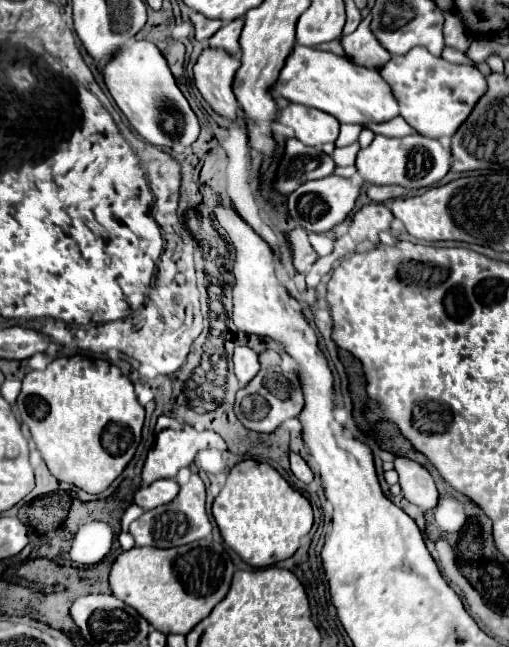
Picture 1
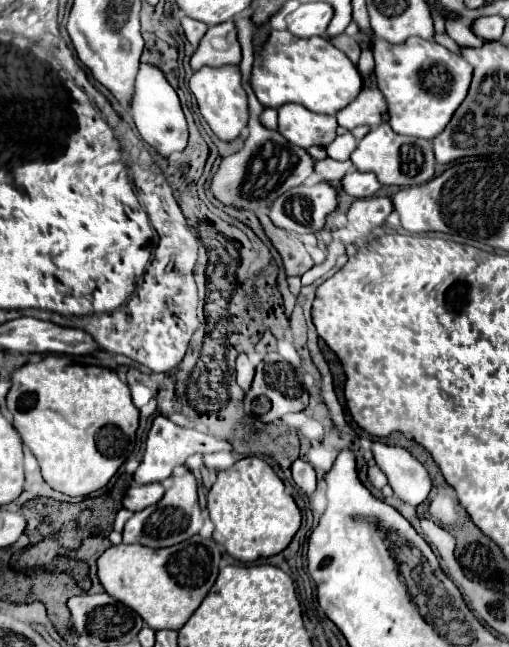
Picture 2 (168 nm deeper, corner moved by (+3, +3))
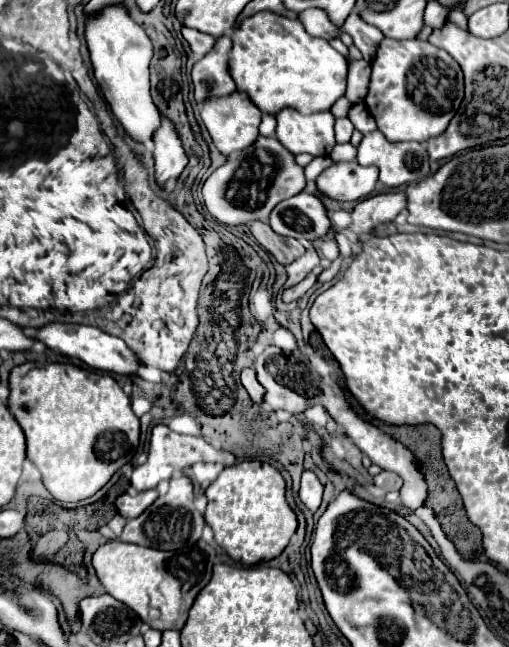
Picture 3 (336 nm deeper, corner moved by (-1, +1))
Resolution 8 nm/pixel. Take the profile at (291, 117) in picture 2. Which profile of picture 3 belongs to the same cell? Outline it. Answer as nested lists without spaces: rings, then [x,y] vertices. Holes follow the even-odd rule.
[[[288,107],[276,113],[276,121],[276,139],[280,139],[280,143],[284,143],[294,155],[310,153],[314,157],[328,157],[336,145],[334,115],[330,111],[302,115]]]

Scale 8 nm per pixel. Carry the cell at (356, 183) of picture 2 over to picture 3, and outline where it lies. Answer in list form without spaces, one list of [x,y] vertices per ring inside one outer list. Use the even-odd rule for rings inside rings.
[[[356,161],[334,163],[318,179],[318,189],[338,201],[360,201],[374,191],[378,179],[376,167],[360,167]]]

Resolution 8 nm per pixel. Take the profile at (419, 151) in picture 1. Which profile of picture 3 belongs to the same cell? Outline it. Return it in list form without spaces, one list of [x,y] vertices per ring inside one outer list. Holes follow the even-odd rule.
[[[380,131],[364,135],[362,143],[358,145],[358,157],[356,161],[360,165],[376,165],[380,169],[380,181],[386,187],[400,187],[406,183],[422,181],[430,175],[430,159],[424,143],[392,143],[388,141]]]

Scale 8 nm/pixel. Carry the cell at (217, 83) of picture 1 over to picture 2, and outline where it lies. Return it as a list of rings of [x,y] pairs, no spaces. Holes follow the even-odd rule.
[[[202,67],[200,71],[194,71],[190,79],[190,89],[196,97],[200,115],[204,117],[204,121],[210,125],[212,133],[218,139],[234,141],[244,133],[250,113],[248,113],[248,97],[242,87],[242,75],[236,67],[222,67],[222,69]]]

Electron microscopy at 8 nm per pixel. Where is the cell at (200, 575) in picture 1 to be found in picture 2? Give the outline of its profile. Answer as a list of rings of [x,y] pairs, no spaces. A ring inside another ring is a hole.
[[[194,535],[188,541],[166,549],[120,543],[106,549],[98,557],[96,565],[98,579],[108,595],[124,601],[124,605],[140,613],[140,617],[154,631],[178,631],[214,585],[220,565],[220,547],[214,539],[206,539],[202,535]]]

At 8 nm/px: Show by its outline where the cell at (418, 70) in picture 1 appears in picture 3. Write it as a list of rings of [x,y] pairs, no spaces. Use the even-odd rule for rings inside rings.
[[[382,39],[372,61],[370,89],[364,99],[388,141],[428,141],[446,131],[464,99],[464,77],[456,59],[444,49],[420,41]]]

